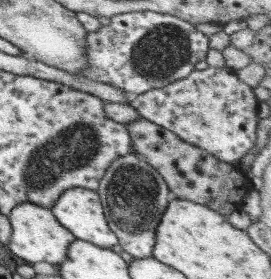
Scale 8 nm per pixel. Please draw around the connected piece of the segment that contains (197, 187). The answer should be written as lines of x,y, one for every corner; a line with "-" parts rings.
141,117
125,125
131,138
133,153
143,157
155,169
176,198
205,204
224,216
234,209
240,209
243,197
252,188
248,178
237,165
217,160
210,153
179,139
168,129

